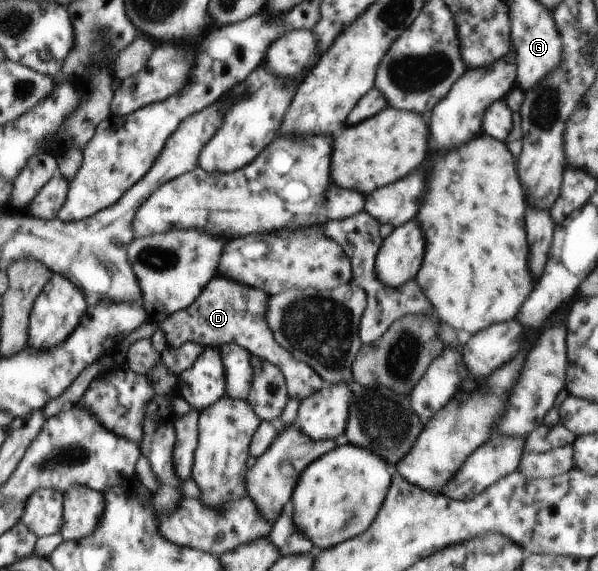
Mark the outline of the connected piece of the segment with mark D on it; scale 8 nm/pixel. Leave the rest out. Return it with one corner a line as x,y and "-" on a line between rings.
218,275
212,279
212,282
209,282
208,288
188,309
177,311
158,325
165,332
168,346
175,349
187,342
200,343
203,347
214,347
215,349
236,343
252,355
274,363
285,376
288,397
302,402
306,397
318,392
326,385
326,382
313,368
310,368
309,364
303,363
290,350
283,349
276,342
266,318
268,309
269,295
263,290

